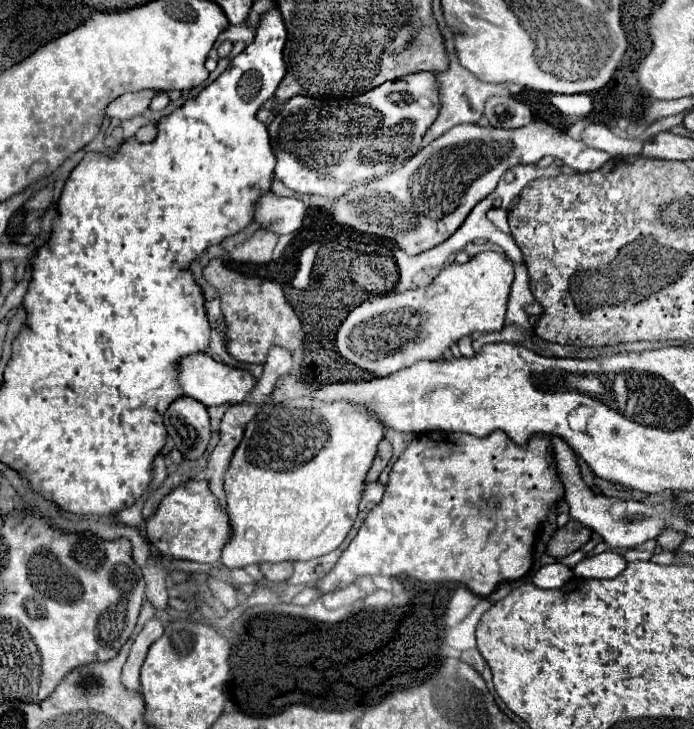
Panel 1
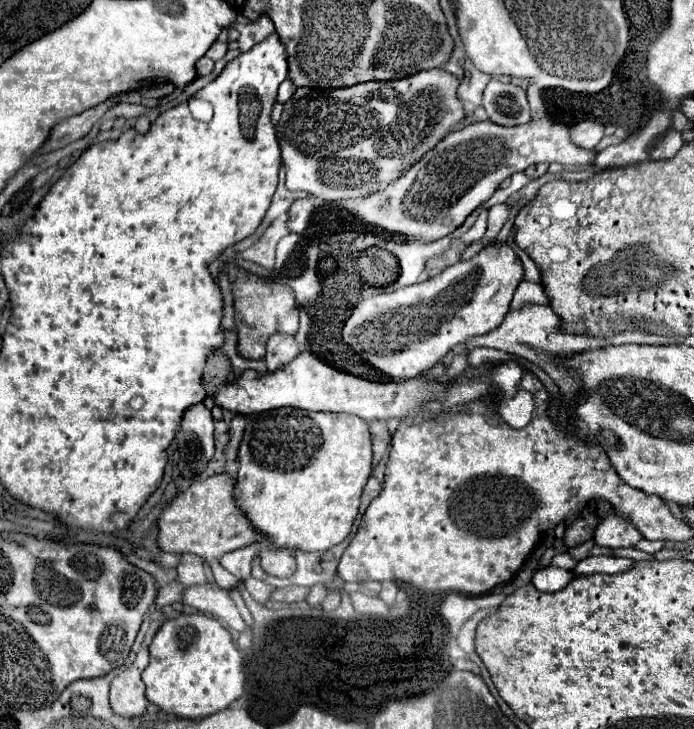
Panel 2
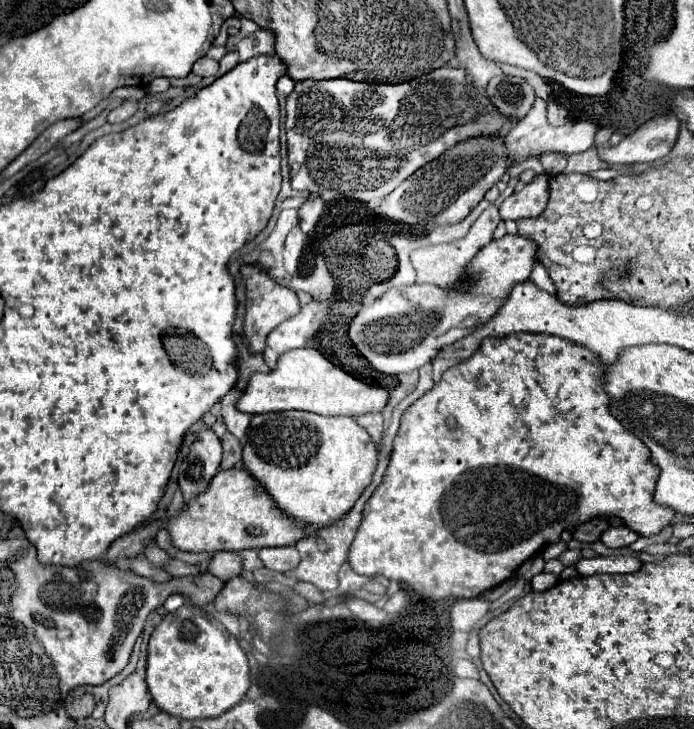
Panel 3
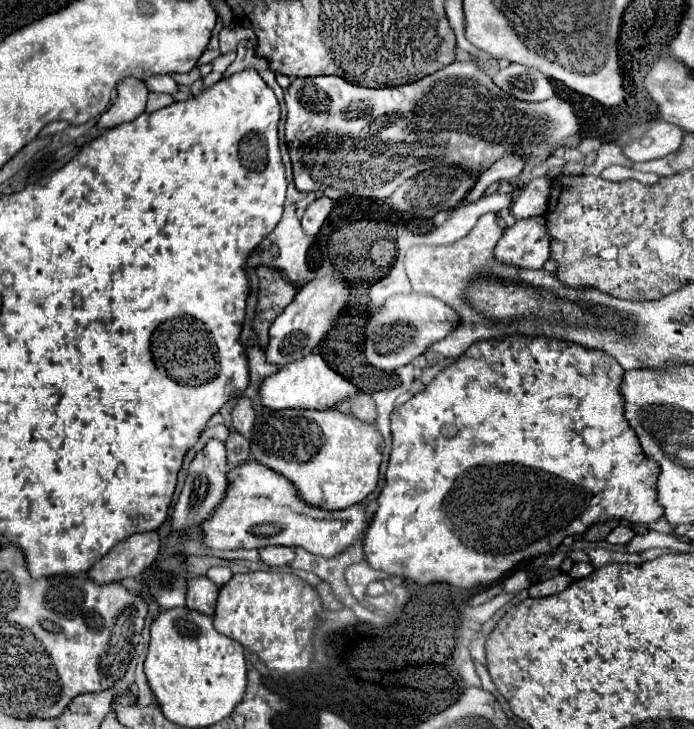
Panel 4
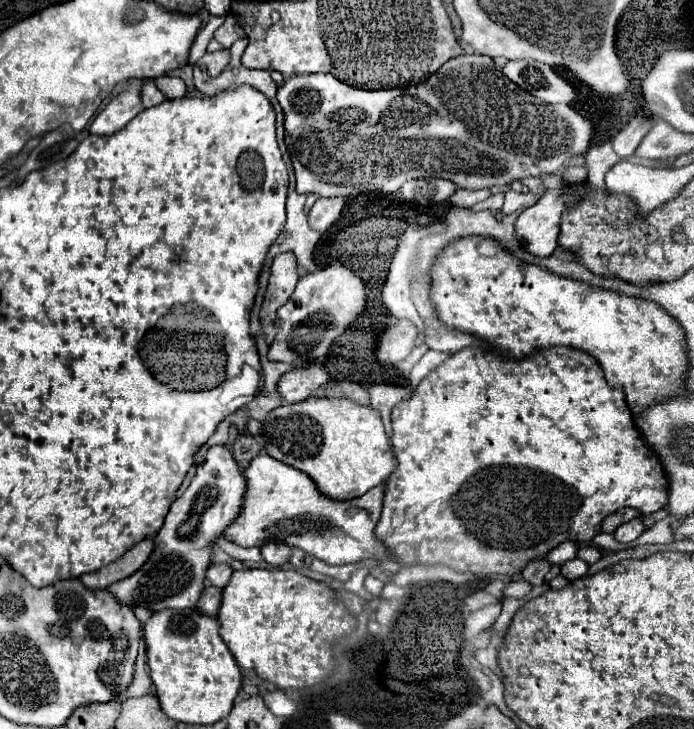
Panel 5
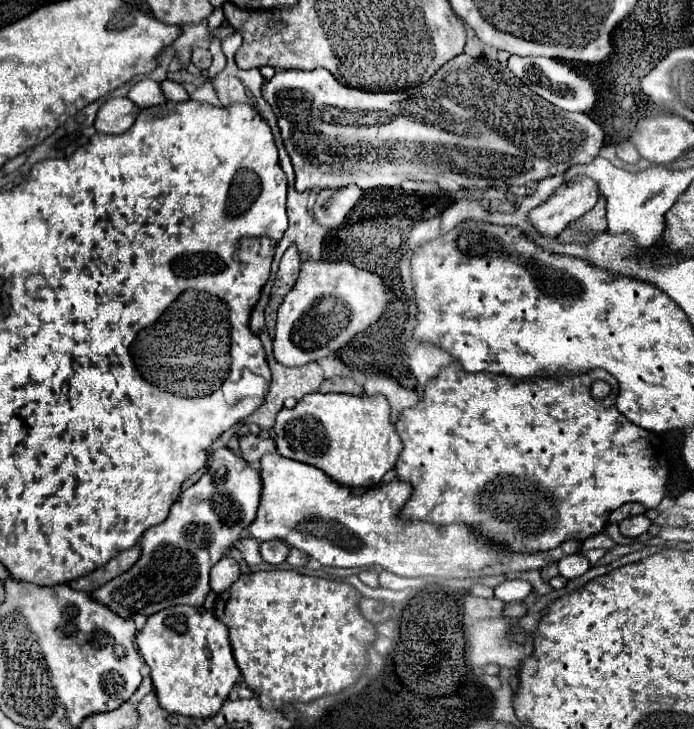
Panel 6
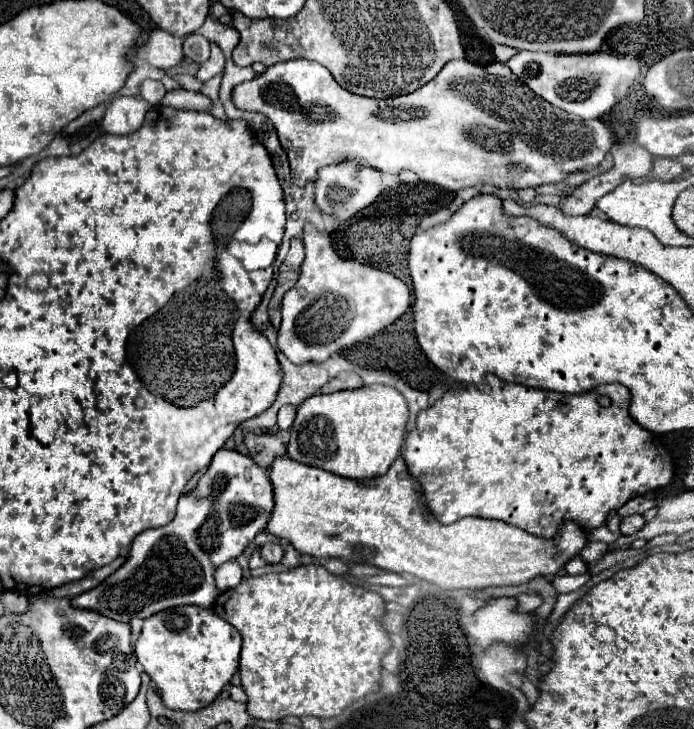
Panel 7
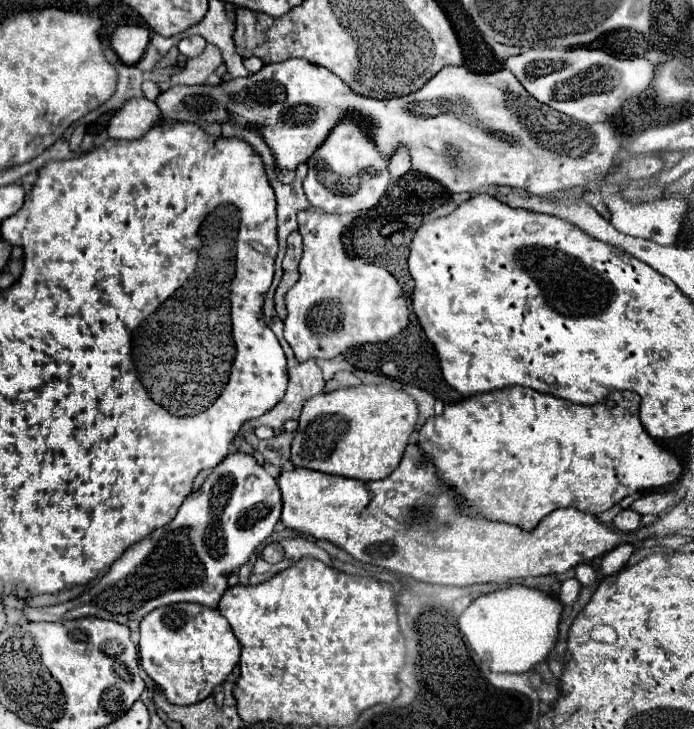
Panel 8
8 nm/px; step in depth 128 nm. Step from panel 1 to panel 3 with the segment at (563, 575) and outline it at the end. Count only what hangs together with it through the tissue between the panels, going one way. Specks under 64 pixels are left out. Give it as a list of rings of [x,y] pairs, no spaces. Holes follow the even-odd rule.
[[[540,572],[540,574],[534,576],[534,580],[532,580],[532,590],[536,590],[536,592],[544,592],[544,590],[552,588],[556,582],[558,582],[558,576],[556,576],[556,574]]]

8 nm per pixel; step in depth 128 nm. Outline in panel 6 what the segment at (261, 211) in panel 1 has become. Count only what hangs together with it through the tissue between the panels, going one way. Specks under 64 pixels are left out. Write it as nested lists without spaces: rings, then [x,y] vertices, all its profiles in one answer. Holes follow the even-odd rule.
[[[354,186],[320,192],[314,204],[314,220],[324,228],[340,226],[362,194],[364,190]]]

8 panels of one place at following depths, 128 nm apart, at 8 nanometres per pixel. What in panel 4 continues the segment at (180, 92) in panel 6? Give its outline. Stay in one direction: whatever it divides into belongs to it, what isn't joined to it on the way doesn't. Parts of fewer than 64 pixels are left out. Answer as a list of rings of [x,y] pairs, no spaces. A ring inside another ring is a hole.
[[[152,76],[146,80],[146,88],[152,92],[164,92],[164,94],[174,94],[176,92],[176,82],[170,76]]]

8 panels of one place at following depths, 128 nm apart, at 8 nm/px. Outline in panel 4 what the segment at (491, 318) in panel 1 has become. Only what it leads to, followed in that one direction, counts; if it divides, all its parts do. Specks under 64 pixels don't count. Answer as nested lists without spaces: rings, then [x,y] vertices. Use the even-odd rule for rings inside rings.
[[[544,216],[518,220],[512,228],[506,228],[494,248],[494,258],[518,268],[542,268],[550,258],[550,236],[544,220]],[[406,294],[394,296],[384,302],[382,308],[372,312],[364,324],[364,354],[372,366],[392,366],[392,372],[400,366],[414,362],[434,342],[446,338],[458,326],[456,312],[434,296]]]

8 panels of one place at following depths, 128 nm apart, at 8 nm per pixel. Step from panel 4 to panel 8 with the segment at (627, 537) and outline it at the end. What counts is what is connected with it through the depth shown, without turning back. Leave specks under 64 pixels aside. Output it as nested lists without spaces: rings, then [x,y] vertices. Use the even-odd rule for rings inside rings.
[[[626,508],[626,510],[622,510],[622,512],[614,518],[612,526],[614,526],[616,530],[622,530],[622,532],[634,532],[634,530],[640,528],[640,514],[634,512],[634,510],[630,510],[630,508]]]

